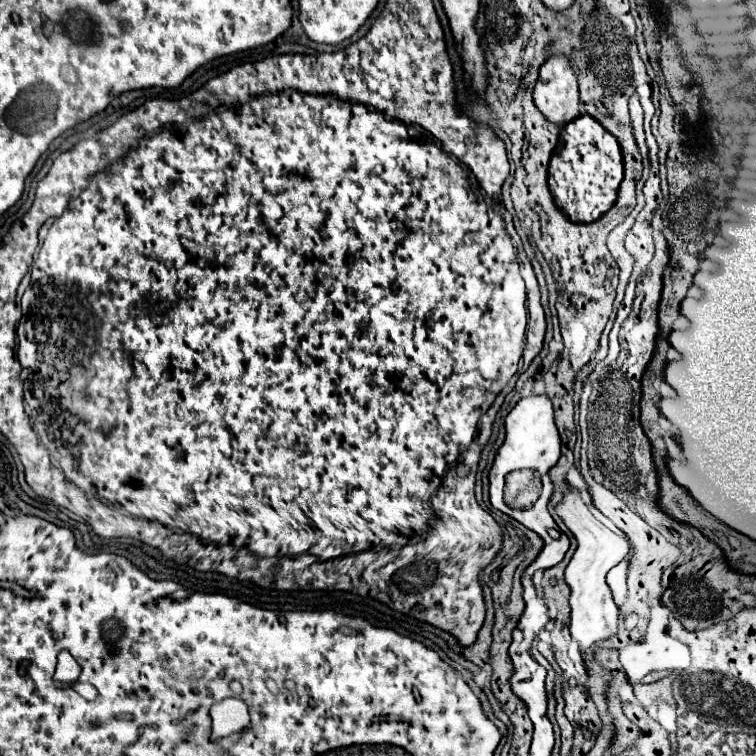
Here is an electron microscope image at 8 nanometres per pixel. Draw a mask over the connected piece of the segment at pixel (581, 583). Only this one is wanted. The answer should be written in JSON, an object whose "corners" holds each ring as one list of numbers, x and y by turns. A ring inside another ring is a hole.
{"corners":[[568,485,568,489,564,491,564,499,556,505,556,513,578,541,578,549,566,567,566,583,572,591,570,633,578,641,580,651,584,651,584,649,594,647,598,641,608,639,616,633,618,609,612,599,612,591,606,585,606,573,628,555,630,545,622,533,614,531,612,527,604,525,598,517,594,517,586,499,582,497,582,491,572,485]]}

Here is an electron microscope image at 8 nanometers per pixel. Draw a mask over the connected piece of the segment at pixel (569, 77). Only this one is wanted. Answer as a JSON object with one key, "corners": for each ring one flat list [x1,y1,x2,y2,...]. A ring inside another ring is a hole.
{"corners":[[554,55,542,67,534,85,534,101,538,111,556,125,566,125,580,115,578,83,566,57]]}

